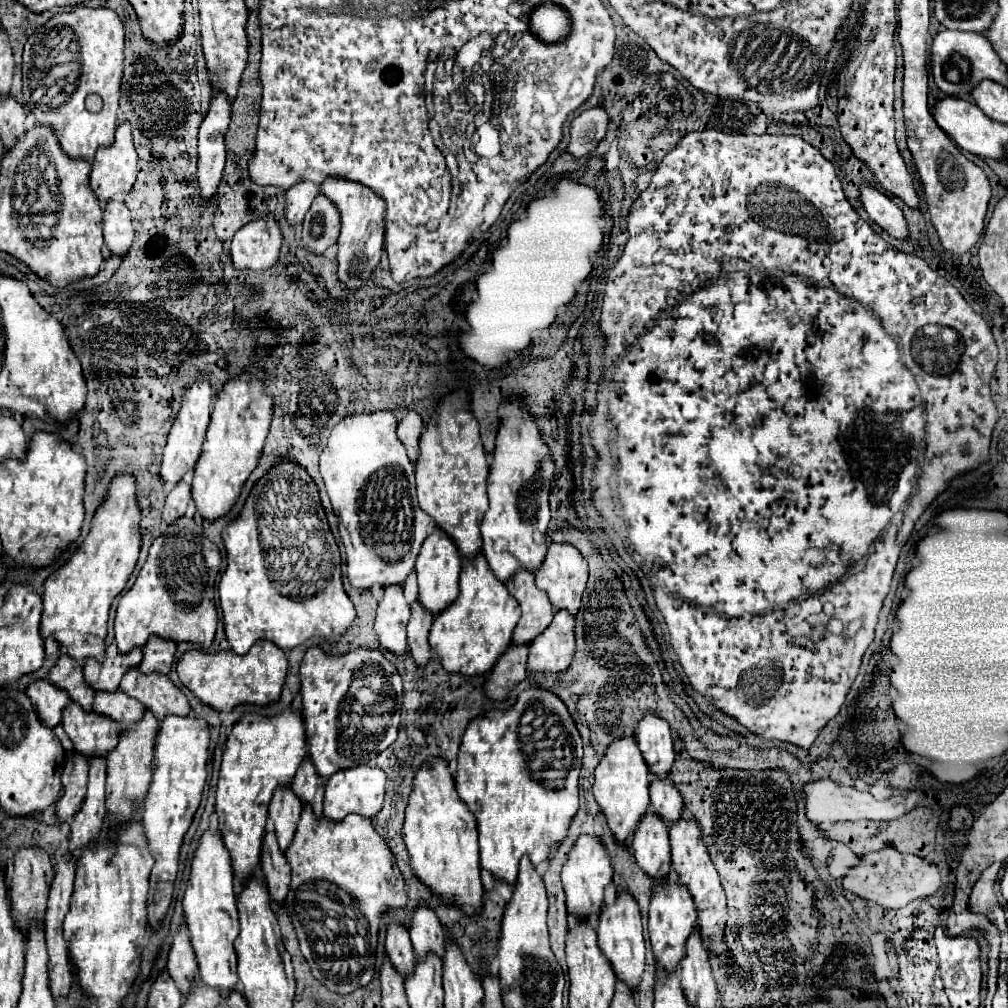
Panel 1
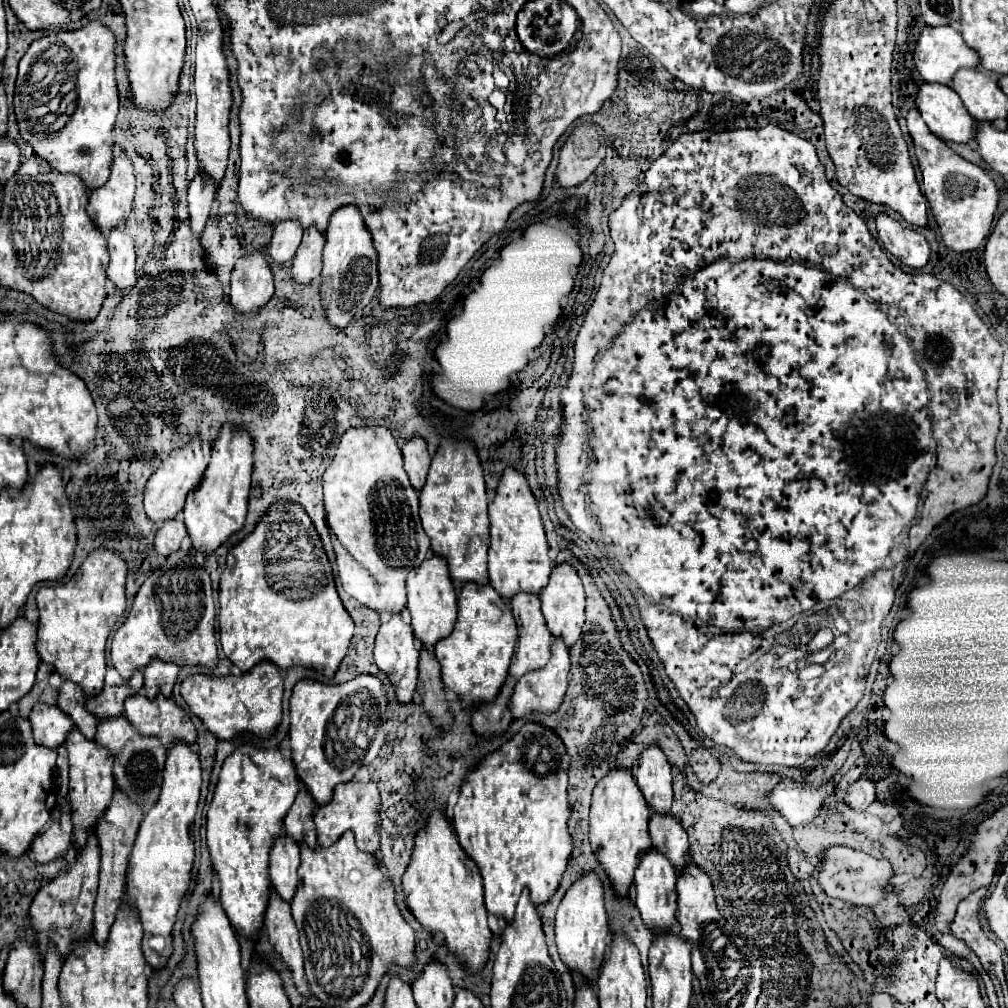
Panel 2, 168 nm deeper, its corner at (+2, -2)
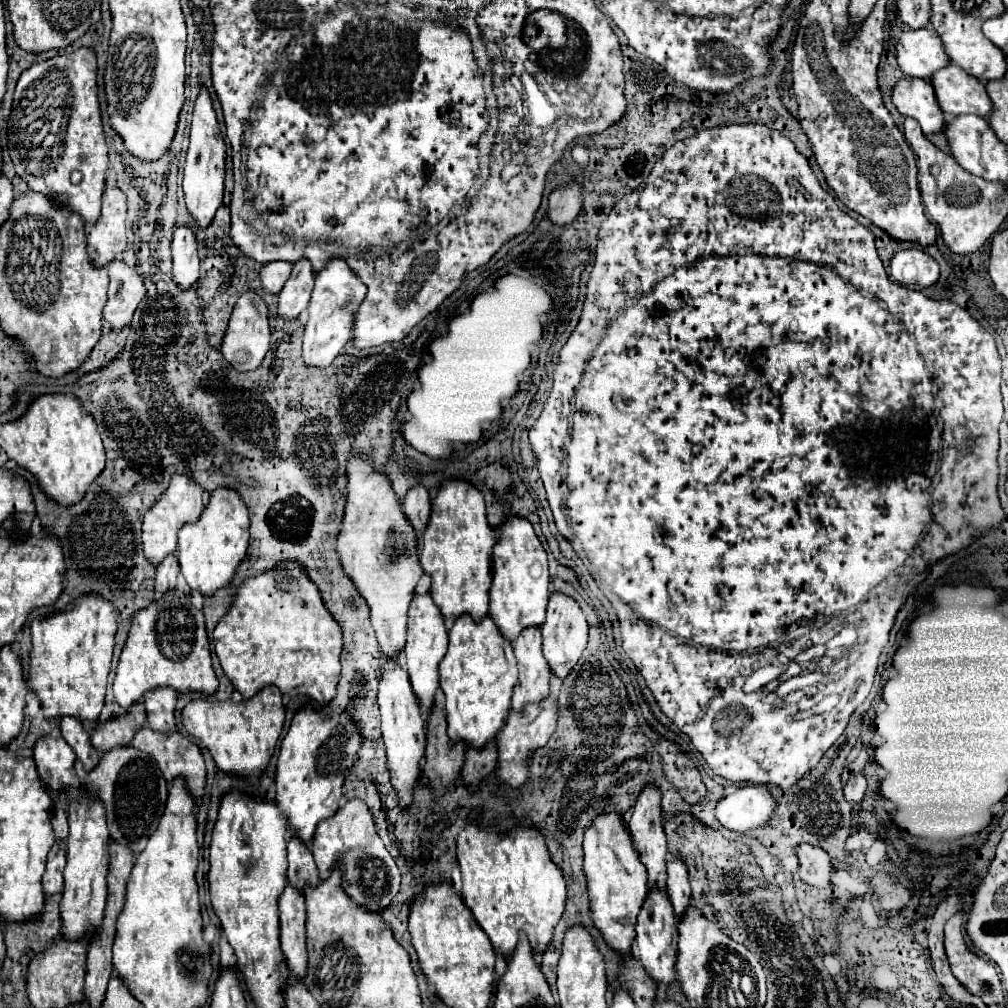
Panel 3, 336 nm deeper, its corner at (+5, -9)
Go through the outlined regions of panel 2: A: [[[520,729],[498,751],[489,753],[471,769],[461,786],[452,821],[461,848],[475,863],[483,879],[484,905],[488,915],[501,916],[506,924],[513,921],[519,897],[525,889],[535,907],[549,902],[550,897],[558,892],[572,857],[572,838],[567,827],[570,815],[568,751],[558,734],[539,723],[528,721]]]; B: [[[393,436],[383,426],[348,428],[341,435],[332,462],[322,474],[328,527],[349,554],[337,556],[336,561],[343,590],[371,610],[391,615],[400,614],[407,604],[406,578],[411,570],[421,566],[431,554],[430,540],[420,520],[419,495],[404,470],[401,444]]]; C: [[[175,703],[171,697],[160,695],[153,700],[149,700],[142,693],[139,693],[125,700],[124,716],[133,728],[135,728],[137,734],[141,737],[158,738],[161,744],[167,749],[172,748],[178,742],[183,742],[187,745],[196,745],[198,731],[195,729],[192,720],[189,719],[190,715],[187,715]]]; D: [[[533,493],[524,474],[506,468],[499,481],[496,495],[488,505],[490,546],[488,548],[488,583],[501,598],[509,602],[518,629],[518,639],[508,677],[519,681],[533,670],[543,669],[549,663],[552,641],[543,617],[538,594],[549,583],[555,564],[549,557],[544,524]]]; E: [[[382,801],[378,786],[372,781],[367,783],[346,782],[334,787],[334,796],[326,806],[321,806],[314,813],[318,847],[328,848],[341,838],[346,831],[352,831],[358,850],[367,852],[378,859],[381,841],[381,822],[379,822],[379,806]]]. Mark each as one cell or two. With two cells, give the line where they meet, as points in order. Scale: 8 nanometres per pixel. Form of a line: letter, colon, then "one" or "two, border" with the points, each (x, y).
A: one
B: one
C: one
D: two, border (537, 595), (521, 591), (508, 601)
E: one

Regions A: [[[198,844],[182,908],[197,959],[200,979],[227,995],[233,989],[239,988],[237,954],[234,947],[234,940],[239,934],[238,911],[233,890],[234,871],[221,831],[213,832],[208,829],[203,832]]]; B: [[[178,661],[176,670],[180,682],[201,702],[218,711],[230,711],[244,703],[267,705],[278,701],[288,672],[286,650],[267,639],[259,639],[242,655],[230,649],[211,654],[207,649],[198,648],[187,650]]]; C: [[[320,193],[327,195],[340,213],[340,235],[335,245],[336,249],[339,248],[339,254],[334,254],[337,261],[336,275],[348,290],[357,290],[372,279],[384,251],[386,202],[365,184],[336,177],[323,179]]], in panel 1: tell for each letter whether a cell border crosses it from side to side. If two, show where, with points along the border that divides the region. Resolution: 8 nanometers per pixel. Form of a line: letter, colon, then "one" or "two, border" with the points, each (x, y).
A: one
B: one
C: one

